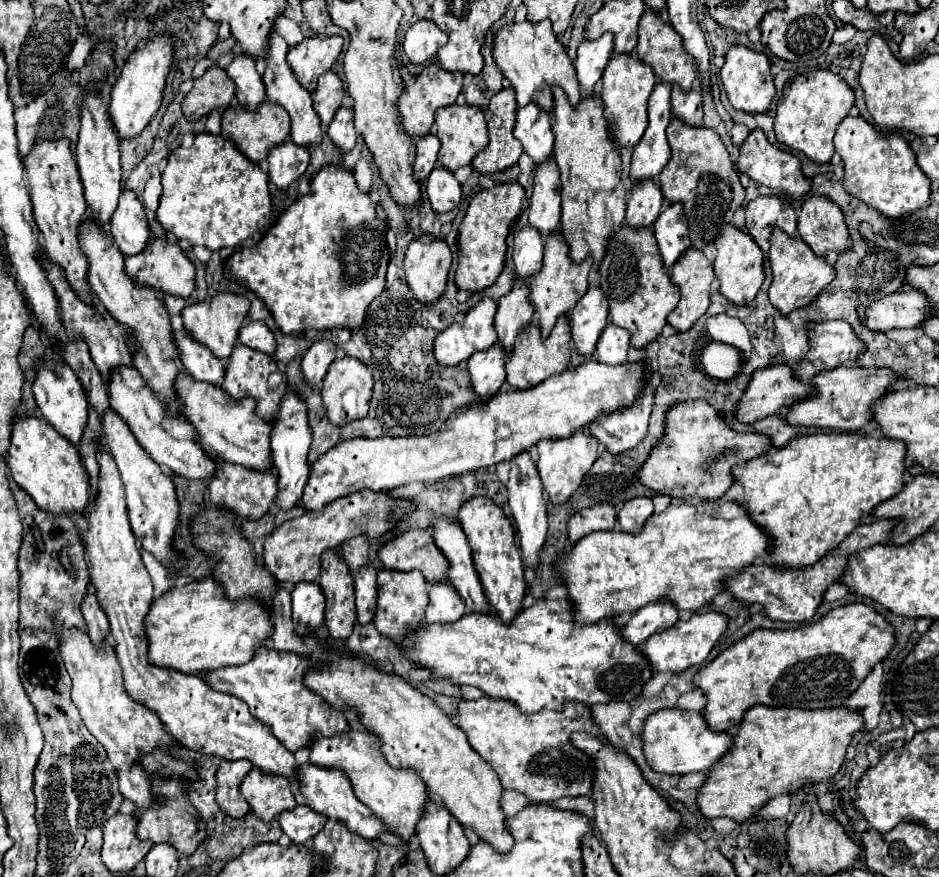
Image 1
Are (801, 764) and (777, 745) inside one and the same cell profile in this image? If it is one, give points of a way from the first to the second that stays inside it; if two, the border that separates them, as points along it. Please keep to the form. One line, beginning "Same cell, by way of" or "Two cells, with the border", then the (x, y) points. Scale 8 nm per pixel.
Same cell, by way of (787, 759)

